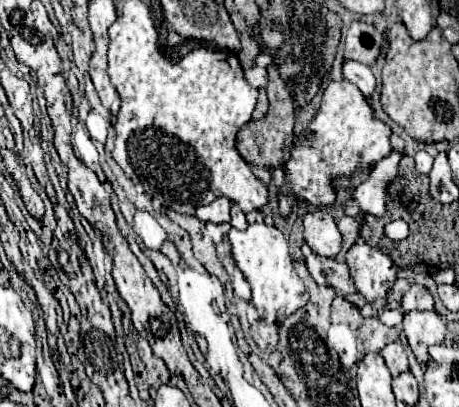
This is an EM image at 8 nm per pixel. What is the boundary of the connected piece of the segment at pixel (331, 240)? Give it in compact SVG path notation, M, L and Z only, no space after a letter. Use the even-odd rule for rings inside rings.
M327 209L307 213L303 219L303 227L305 243L311 247L311 251L315 251L315 255L333 259L341 251L341 233Z

